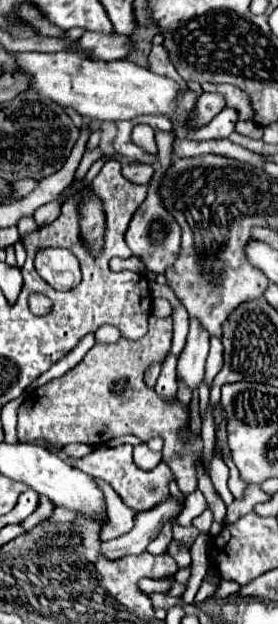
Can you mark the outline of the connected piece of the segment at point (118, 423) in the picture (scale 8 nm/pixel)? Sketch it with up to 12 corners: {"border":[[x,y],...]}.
{"border":[[173,319],[143,339],[96,343],[19,407],[17,435],[53,451],[161,437],[183,495],[195,457],[189,411],[143,383]]}

